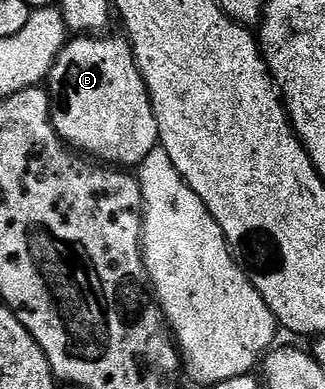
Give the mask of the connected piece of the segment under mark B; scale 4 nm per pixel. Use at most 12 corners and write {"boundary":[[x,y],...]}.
{"boundary":[[72,37],[45,83],[76,151],[137,168],[159,146],[126,37]]}

